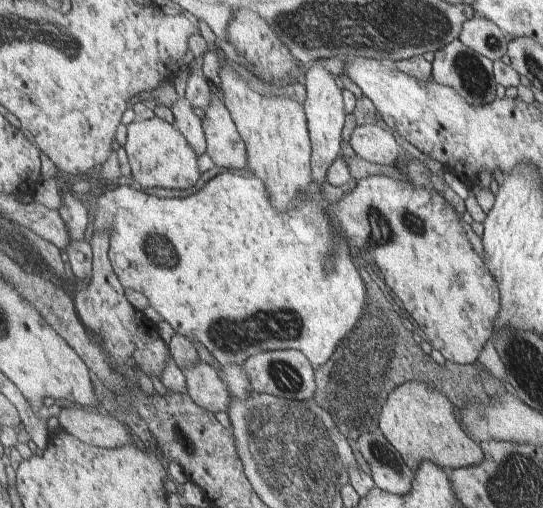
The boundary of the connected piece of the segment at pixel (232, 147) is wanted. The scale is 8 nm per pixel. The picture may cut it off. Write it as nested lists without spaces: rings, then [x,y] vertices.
[[[214,91],[212,107],[206,110],[205,130],[209,141],[209,155],[222,168],[249,168],[250,154],[221,91]]]

